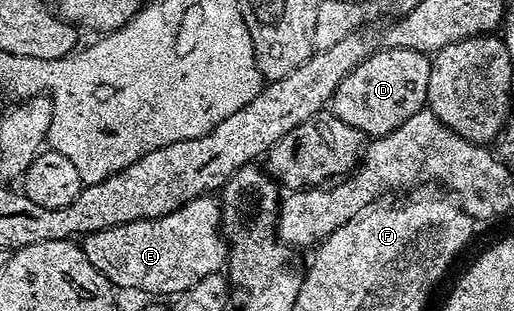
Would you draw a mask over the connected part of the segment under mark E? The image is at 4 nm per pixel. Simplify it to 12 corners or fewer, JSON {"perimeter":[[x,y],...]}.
{"perimeter":[[214,196],[82,238],[116,290],[184,293],[226,266]]}

